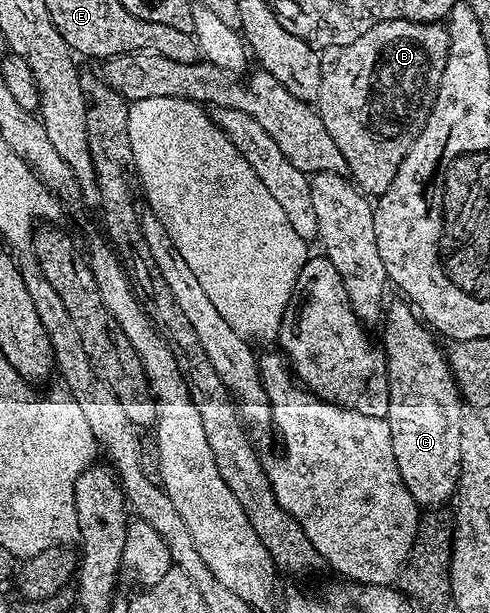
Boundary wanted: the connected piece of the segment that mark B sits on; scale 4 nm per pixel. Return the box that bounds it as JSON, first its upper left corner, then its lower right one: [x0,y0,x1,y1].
[315,21,449,198]

